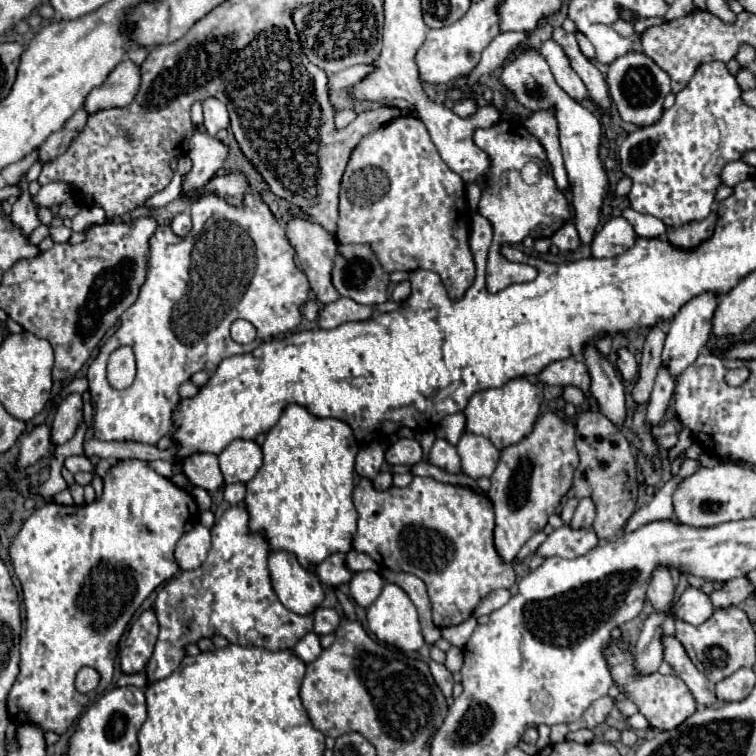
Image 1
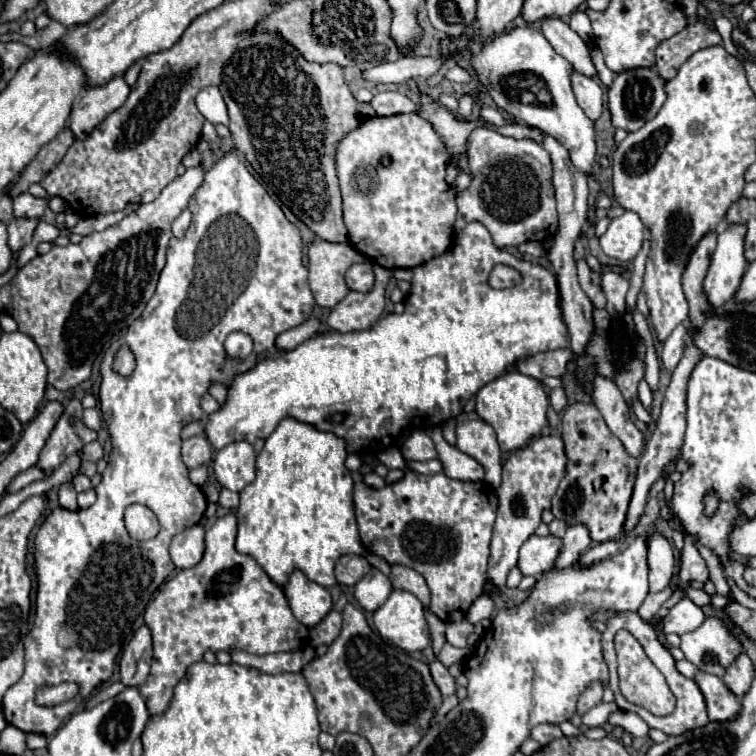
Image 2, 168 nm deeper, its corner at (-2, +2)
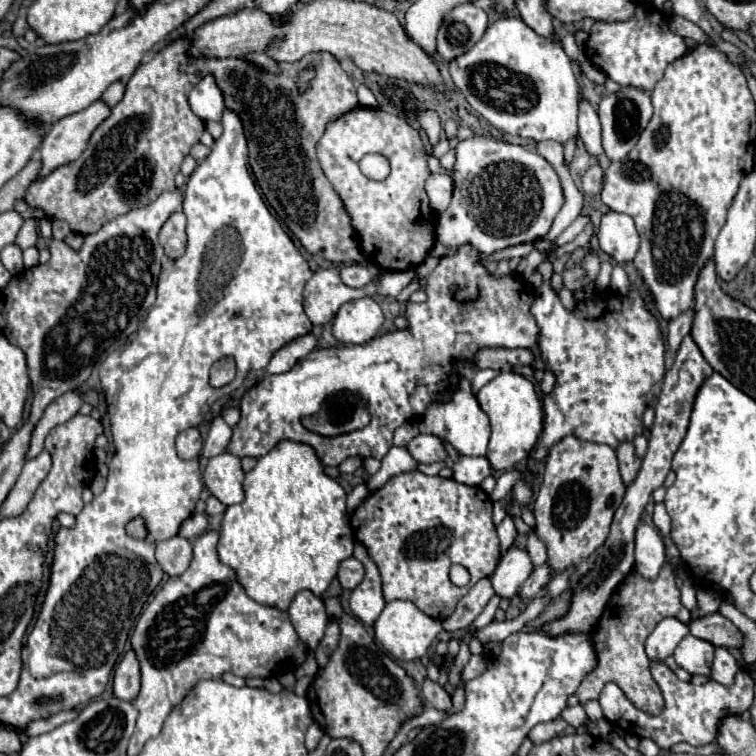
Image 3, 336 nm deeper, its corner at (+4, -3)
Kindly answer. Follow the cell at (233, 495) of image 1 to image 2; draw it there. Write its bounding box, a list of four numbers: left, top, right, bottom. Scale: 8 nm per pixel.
[218,488,238,508]

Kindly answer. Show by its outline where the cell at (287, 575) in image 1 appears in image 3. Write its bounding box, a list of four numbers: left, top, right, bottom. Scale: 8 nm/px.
[288,589,330,651]

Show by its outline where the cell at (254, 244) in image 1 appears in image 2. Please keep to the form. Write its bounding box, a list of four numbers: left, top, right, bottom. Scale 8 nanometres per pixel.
[2,150,314,736]

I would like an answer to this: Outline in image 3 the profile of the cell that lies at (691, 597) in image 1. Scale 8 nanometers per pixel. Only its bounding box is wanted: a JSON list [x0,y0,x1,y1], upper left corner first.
[646,617,690,661]

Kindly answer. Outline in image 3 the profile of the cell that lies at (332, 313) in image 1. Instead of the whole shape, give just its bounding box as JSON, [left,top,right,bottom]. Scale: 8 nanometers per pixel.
[332,297,384,345]

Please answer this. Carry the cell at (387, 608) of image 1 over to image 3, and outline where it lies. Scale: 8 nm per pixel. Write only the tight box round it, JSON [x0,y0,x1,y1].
[374,601,442,661]

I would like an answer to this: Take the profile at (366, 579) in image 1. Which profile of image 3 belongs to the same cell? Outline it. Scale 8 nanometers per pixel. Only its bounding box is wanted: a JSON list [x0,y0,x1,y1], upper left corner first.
[350,541,384,625]

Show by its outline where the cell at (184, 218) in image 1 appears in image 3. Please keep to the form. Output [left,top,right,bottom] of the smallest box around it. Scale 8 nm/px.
[160,211,186,257]

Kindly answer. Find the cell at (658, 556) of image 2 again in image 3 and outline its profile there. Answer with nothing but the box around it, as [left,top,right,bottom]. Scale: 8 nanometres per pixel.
[634,523,666,581]

